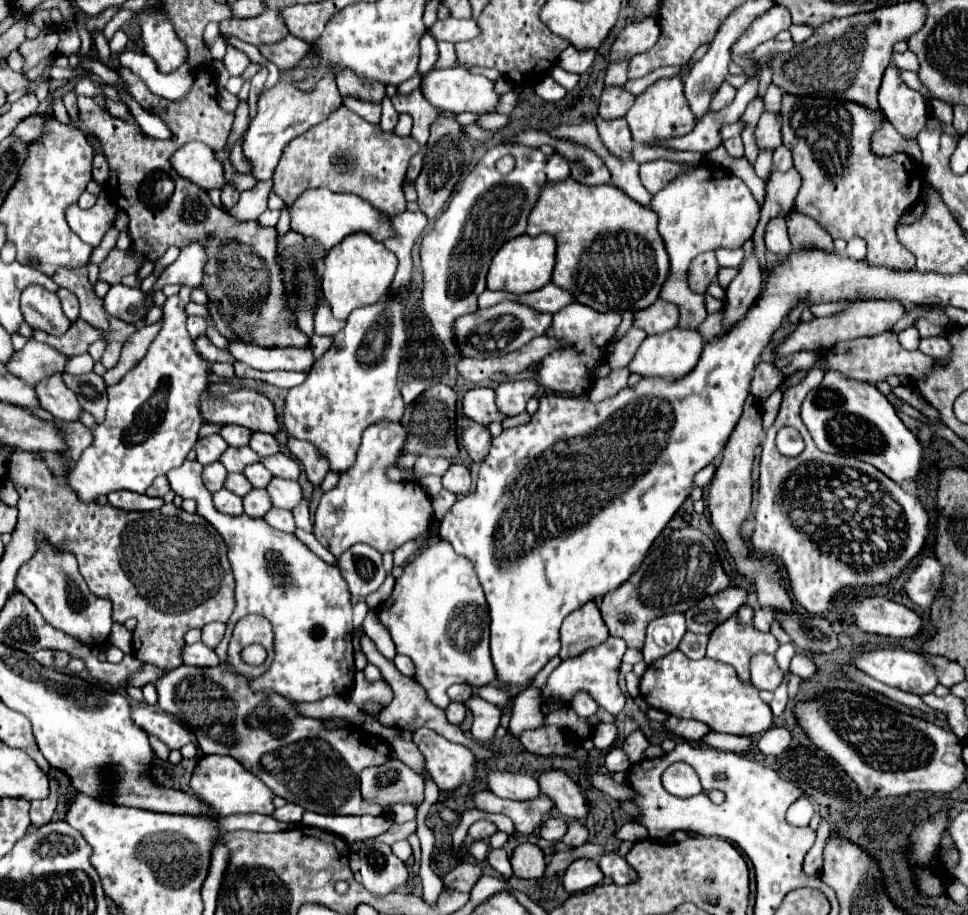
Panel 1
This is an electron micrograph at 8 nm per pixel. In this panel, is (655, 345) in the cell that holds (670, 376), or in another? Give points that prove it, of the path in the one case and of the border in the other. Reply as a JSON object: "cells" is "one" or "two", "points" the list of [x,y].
{"cells":"one","points":[[662,359]]}

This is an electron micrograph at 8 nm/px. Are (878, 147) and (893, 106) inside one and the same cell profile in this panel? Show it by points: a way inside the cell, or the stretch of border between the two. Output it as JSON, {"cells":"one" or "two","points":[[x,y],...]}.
{"cells":"two","points":[[887,120],[895,127],[895,130],[899,132],[899,134],[903,136],[905,140],[916,141]]}

